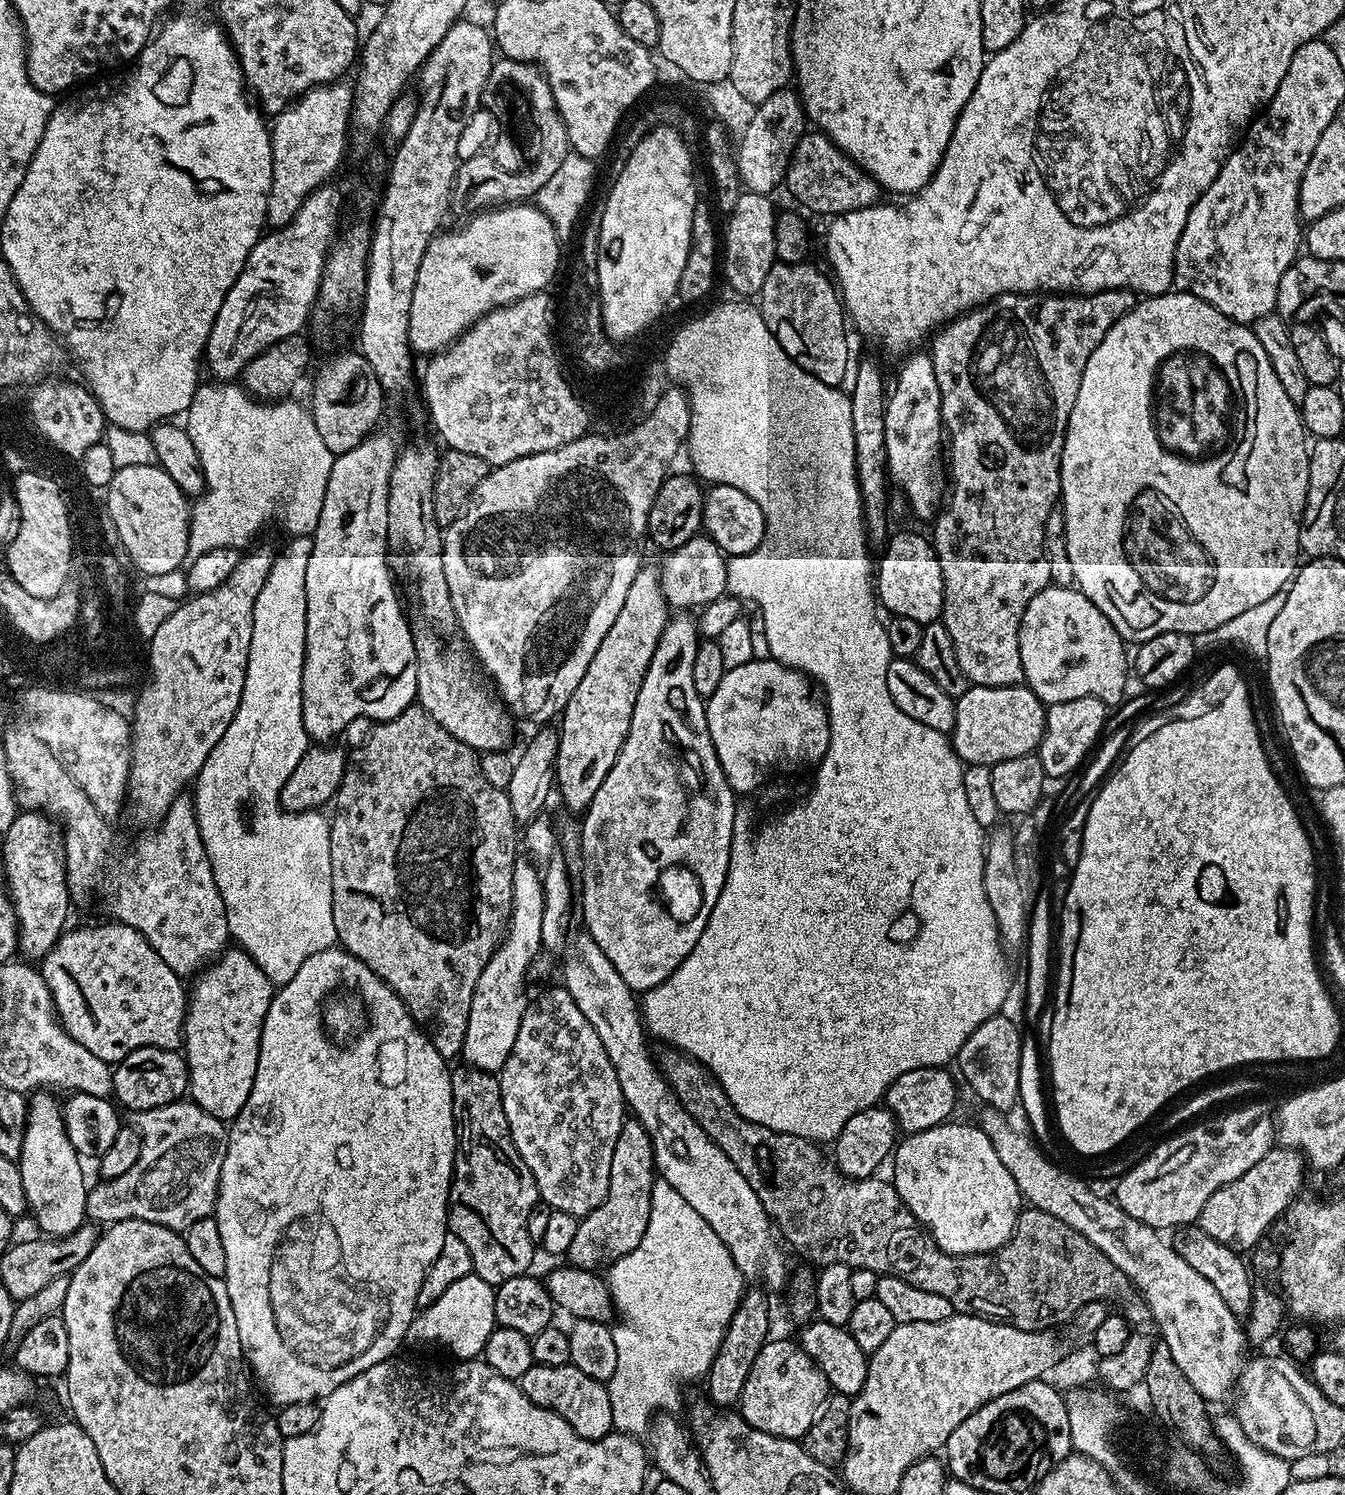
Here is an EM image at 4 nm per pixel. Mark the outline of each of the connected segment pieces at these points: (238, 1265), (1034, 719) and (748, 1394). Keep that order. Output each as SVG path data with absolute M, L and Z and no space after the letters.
M329 946L317 952L316 955L310 957L298 971L291 973L291 975L289 975L285 980L288 981L286 981L285 984L281 986L281 988L279 985L279 987L273 991L272 1001L266 1010L266 1018L264 1019L262 1034L260 1035L260 1057L258 1058L258 1066L256 1067L256 1077L252 1083L252 1093L249 1094L248 1101L246 1102L244 1109L240 1111L238 1115L236 1115L235 1120L231 1121L230 1131L226 1136L226 1147L228 1146L228 1149L225 1147L222 1152L223 1160L221 1162L220 1183L217 1186L217 1196L214 1211L216 1233L220 1239L222 1281L224 1280L224 1288L226 1291L228 1291L228 1304L230 1307L232 1307L232 1320L234 1323L236 1323L236 1336L238 1339L240 1339L240 1348L242 1351L244 1351L244 1356L246 1359L248 1359L248 1364L250 1367L252 1367L252 1372L254 1375L256 1375L257 1382L260 1383L262 1387L264 1387L265 1394L268 1395L274 1403L276 1403L276 1406L287 1406L293 1404L294 1402L306 1402L307 1400L313 1402L319 1401L321 1398L328 1397L330 1393L332 1393L338 1386L342 1386L346 1382L350 1382L354 1379L354 1377L356 1377L356 1375L350 1372L350 1370L340 1370L340 1372L320 1372L320 1370L314 1370L314 1306L268 1306L268 1300L266 1300L266 1290L264 1290L262 1286L274 1286L274 1284L262 1284L262 1282L264 1282L264 1270L266 1270L266 1274L272 1274L272 1280L276 1280L276 1274L278 1274L278 1272L276 1272L278 1264L272 1264L272 1272L270 1272L270 1268L266 1268L266 1260L268 1260L270 1244L274 1242L274 1238L276 1238L278 1234L282 1236L282 1232L278 1230L278 1228L280 1228L280 1224L282 1224L286 1230L290 1230L290 1232L292 1232L292 1290L308 1290L308 1274L306 1274L306 1268L308 1268L308 1266L306 1266L306 1260L302 1258L302 1254L304 1254L304 1252L302 1252L302 1244L306 1244L306 1240L308 1240L308 1238L300 1238L300 1236L308 1236L308 1224L294 1224L294 1222L298 1222L296 1214L304 1214L304 1212L316 1210L318 1206L320 1206L320 1208L324 1210L324 1214L326 1214L326 1216L332 1220L334 1228L338 1228L338 1230L340 1230L340 1236L342 1236L344 1244L346 1244L348 1248L354 1248L354 1250L358 1252L358 1262L354 1262L354 1264L362 1266L362 1270L368 1274L368 1278L370 1278L370 1280L372 1280L376 1286L380 1286L380 1288L384 1290L386 1308L388 1308L388 1310L392 1310L392 1320L372 1320L372 1322L366 1322L366 1324L362 1322L362 1326L360 1326L360 1332L362 1332L362 1334L358 1334L358 1336L354 1338L354 1352L358 1352L360 1348L362 1348L362 1352L364 1352L364 1356L360 1358L360 1366L358 1366L358 1374L362 1374L366 1370L370 1370L372 1367L374 1367L375 1364L380 1364L384 1360L389 1359L389 1357L393 1355L391 1352L399 1346L400 1339L402 1339L404 1335L406 1337L409 1335L410 1325L414 1319L414 1313L418 1308L416 1303L416 1295L422 1286L422 1278L426 1274L428 1267L430 1267L430 1265L432 1265L434 1262L434 1258L438 1258L438 1254L444 1249L444 1238L446 1235L446 1225L448 1222L448 1190L454 1175L456 1138L458 1135L458 1124L454 1119L454 1109L452 1107L452 1082L450 1079L450 1072L449 1069L444 1069L444 1064L446 1064L445 1057L441 1056L440 1052L434 1047L431 1040L428 1039L424 1029L421 1028L420 1025L412 1019L412 1015L408 1013L406 1006L401 1002L401 1000L399 1000L399 998L397 998L394 993L391 993L388 996L388 1012L384 1012L384 1014L380 1014L380 1016L378 1016L378 1020L376 1020L376 1026L374 1026L374 1028L364 1028L364 1026L362 1026L362 1022L370 1022L370 1018L362 1018L362 1016L364 1016L364 1012L368 1010L368 1006L370 1006L370 1004L374 1004L374 1002L370 1002L370 1000L374 1000L374 988L376 988L376 983L380 979L376 977L375 974L373 974L371 970L368 969L367 966L358 959L358 957L352 956L349 954L349 952L344 951L343 947Z
M1028 686L967 689L956 700L956 726L950 743L965 765L988 764L1035 753L1045 737L1046 708Z
M769 1339L764 1343L762 1350L758 1350L758 1358L754 1358L749 1368L749 1376L738 1401L739 1415L751 1428L784 1440L803 1438L812 1429L821 1415L820 1407L830 1393L828 1378L820 1365L803 1347L792 1343L791 1339Z

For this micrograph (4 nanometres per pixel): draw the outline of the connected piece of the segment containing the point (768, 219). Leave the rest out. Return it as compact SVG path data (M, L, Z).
M741 191L737 205L732 212L727 213L728 229L722 236L722 248L724 244L724 276L728 284L740 296L755 297L762 290L762 282L766 282L766 274L772 268L778 256L776 247L776 217L777 209L772 209L771 199L757 192Z

